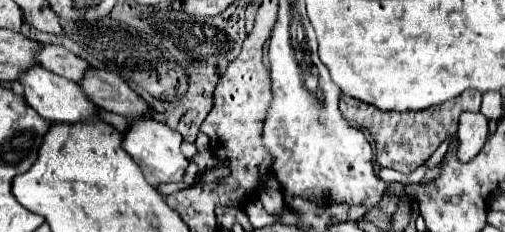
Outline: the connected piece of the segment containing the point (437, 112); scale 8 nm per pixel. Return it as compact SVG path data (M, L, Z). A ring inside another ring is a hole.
M467 91L461 93L457 99L447 101L443 105L437 105L435 109L423 109L419 113L391 113L391 111L379 111L363 101L357 101L353 97L341 95L339 97L339 111L341 115L355 125L367 129L375 141L375 159L379 167L389 167L401 173L413 173L417 167L425 165L427 159L437 151L437 147L453 133L457 133L459 115L463 111L477 113L481 107L481 93Z

